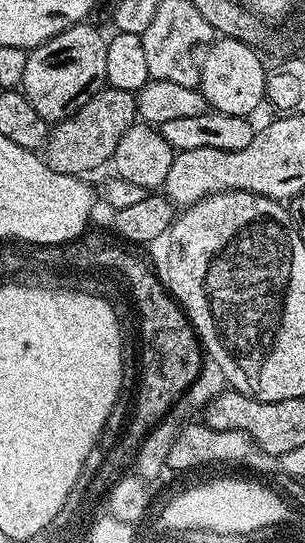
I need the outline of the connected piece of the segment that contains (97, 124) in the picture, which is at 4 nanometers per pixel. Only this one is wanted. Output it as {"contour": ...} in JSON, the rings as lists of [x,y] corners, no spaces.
{"contour":[[[106,86],[98,91],[75,115],[54,124],[47,132],[47,142],[41,148],[41,158],[53,169],[53,173],[65,173],[86,177],[97,165],[105,165],[115,158],[115,150],[121,140],[127,136],[127,130],[136,126],[136,92]]]}

